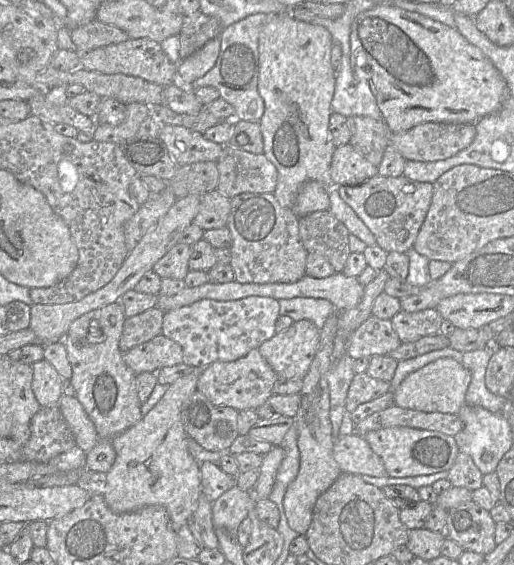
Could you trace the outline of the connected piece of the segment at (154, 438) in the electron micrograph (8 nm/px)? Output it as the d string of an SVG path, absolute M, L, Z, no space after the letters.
M194 368L169 385L158 403L138 423L112 438L116 456L111 469L103 475L102 496L114 513L159 505L167 510L175 532L190 521L201 495L200 464L188 450L181 411L184 402L197 390L202 369Z

